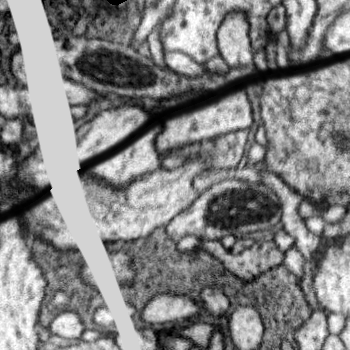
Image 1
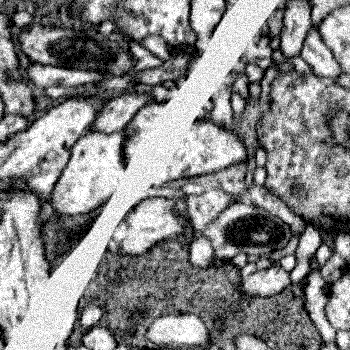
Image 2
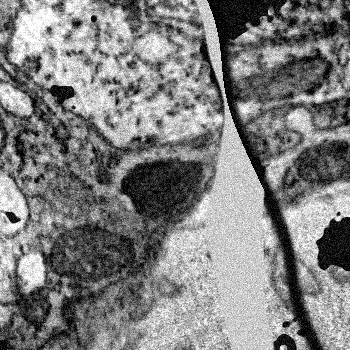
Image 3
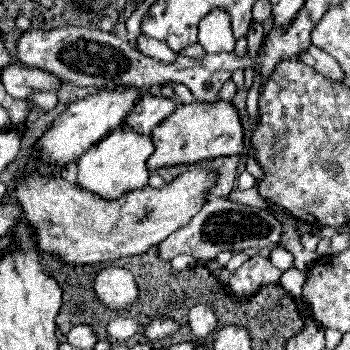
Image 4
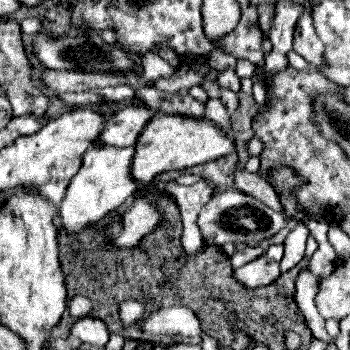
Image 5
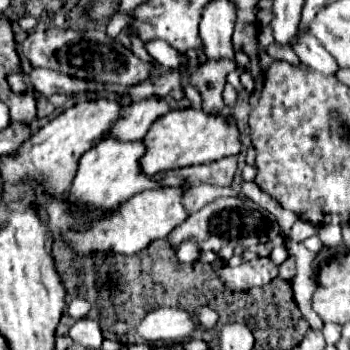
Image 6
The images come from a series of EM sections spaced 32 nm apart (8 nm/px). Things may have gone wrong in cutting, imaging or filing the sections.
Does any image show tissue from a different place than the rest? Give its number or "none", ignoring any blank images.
3

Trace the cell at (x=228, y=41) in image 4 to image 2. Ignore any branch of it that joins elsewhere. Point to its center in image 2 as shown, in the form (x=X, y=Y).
(x=208, y=2)

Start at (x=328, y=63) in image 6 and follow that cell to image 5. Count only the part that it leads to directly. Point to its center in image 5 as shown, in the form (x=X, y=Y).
(x=306, y=43)

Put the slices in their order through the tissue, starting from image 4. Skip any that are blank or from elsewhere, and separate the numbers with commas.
4, 1, 6, 2, 5

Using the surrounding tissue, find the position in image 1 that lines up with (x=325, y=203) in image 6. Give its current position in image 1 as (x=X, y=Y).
(x=333, y=180)

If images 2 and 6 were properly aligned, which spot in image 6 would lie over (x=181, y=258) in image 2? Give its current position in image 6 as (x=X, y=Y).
(x=172, y=251)

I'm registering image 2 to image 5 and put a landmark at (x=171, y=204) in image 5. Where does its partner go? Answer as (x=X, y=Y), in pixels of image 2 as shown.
(x=181, y=212)

